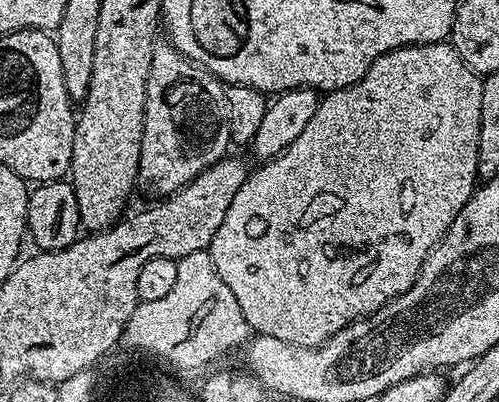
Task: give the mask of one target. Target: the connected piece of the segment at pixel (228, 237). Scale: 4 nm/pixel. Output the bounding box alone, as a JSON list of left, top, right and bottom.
[208,43,483,348]

